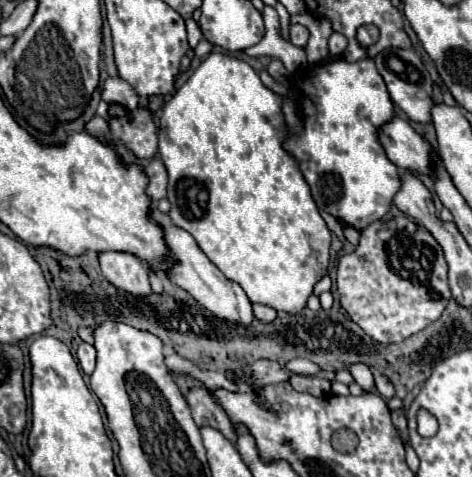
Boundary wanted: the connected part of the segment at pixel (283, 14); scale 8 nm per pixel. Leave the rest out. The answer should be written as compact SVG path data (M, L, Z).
M277 5L277 13L279 13L279 21L281 21L281 37L289 41L289 25L291 25L289 19L291 19L291 15L287 13L287 9L283 5Z

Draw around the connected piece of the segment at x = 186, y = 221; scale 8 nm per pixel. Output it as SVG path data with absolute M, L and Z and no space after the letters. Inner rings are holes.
M211 51L201 65L191 73L191 77L171 95L171 99L167 99L165 107L163 107L163 115L159 119L159 155L163 159L163 165L167 167L169 173L169 185L167 185L167 199L171 203L171 211L169 217L173 219L173 223L185 231L189 231L197 245L201 247L201 251L221 269L221 273L239 283L243 287L243 291L247 293L247 297L251 299L251 303L261 303L261 305L269 305L275 311L287 311L287 313L299 313L305 305L307 305L307 297L313 293L313 285L327 275L327 263L329 263L329 245L331 245L331 233L311 197L311 189L307 187L307 181L303 179L303 173L297 167L295 157L283 149L283 141L287 135L287 125L285 125L285 117L283 117L283 95L271 91L269 87L265 87L259 79L259 75L255 73L255 69L231 55L219 53L219 51Z

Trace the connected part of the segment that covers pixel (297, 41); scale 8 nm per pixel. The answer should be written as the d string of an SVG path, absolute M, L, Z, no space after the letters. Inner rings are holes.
M291 25L291 43L297 47L305 47L309 41L309 29L305 25Z

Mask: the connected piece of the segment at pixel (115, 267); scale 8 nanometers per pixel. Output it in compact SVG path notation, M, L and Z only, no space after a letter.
M101 251L97 253L101 271L109 283L131 293L131 295L149 295L151 285L147 277L147 265L131 253L121 251Z

